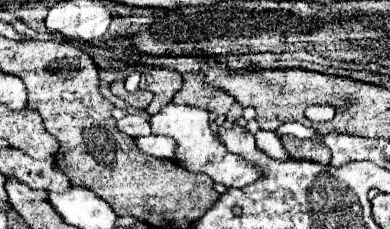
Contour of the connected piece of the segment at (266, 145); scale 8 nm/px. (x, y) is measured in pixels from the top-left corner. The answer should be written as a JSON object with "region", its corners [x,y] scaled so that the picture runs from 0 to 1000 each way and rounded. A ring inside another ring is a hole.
{"region":[[[664,572],[654,590],[656,638],[667,659],[674,659],[687,686],[726,703],[726,694],[741,694],[726,633],[721,633],[721,607],[710,598],[710,581],[695,581],[695,572]]]}

